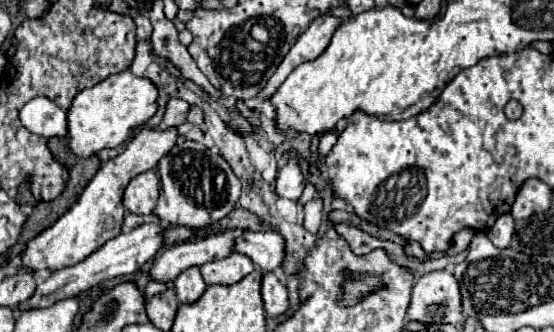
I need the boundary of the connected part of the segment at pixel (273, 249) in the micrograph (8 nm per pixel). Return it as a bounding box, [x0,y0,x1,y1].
[233,231,285,271]

